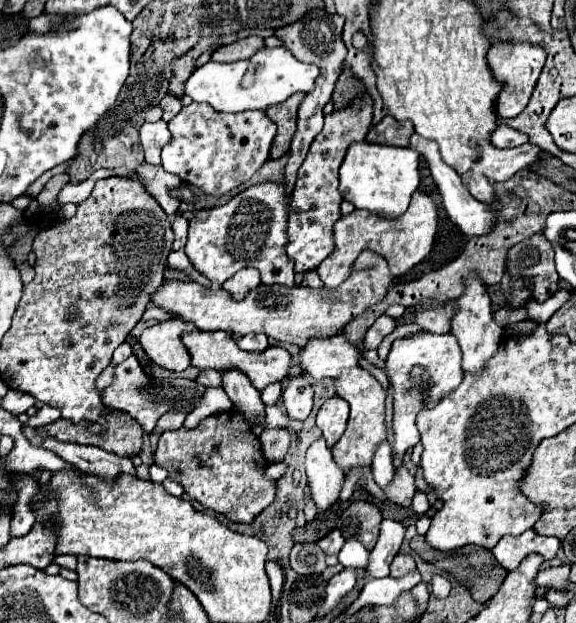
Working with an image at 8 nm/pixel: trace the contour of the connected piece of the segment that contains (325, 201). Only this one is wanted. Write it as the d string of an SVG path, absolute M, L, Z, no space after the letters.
M365 95L357 99L351 107L335 111L325 117L323 131L313 139L309 153L297 171L295 189L289 201L289 219L287 219L287 255L295 261L295 271L315 269L331 251L333 251L333 225L341 217L339 203L343 197L337 191L339 185L339 165L347 153L347 147L355 141L363 141L373 117L371 99Z

